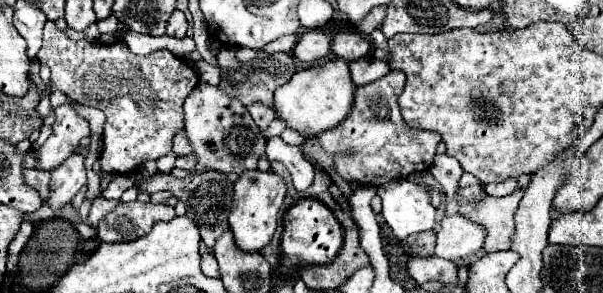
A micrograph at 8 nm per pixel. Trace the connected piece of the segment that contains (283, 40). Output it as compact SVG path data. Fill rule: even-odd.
M295 34L287 35L281 37L278 41L274 41L274 43L270 43L270 45L264 45L262 51L266 51L266 53L289 53L295 47L296 43L297 36Z

